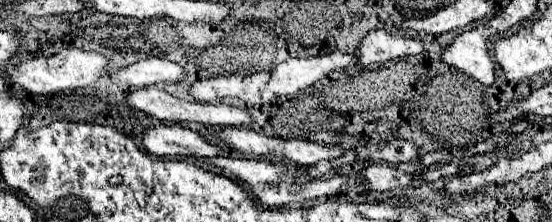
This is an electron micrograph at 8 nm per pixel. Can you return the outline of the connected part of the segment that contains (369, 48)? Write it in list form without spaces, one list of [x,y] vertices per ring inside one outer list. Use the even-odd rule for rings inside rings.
[[[374,29],[374,31],[368,31],[360,41],[358,63],[368,67],[370,63],[382,63],[382,61],[408,57],[408,55],[418,55],[422,51],[424,51],[424,45],[418,39],[392,35],[384,29]]]

